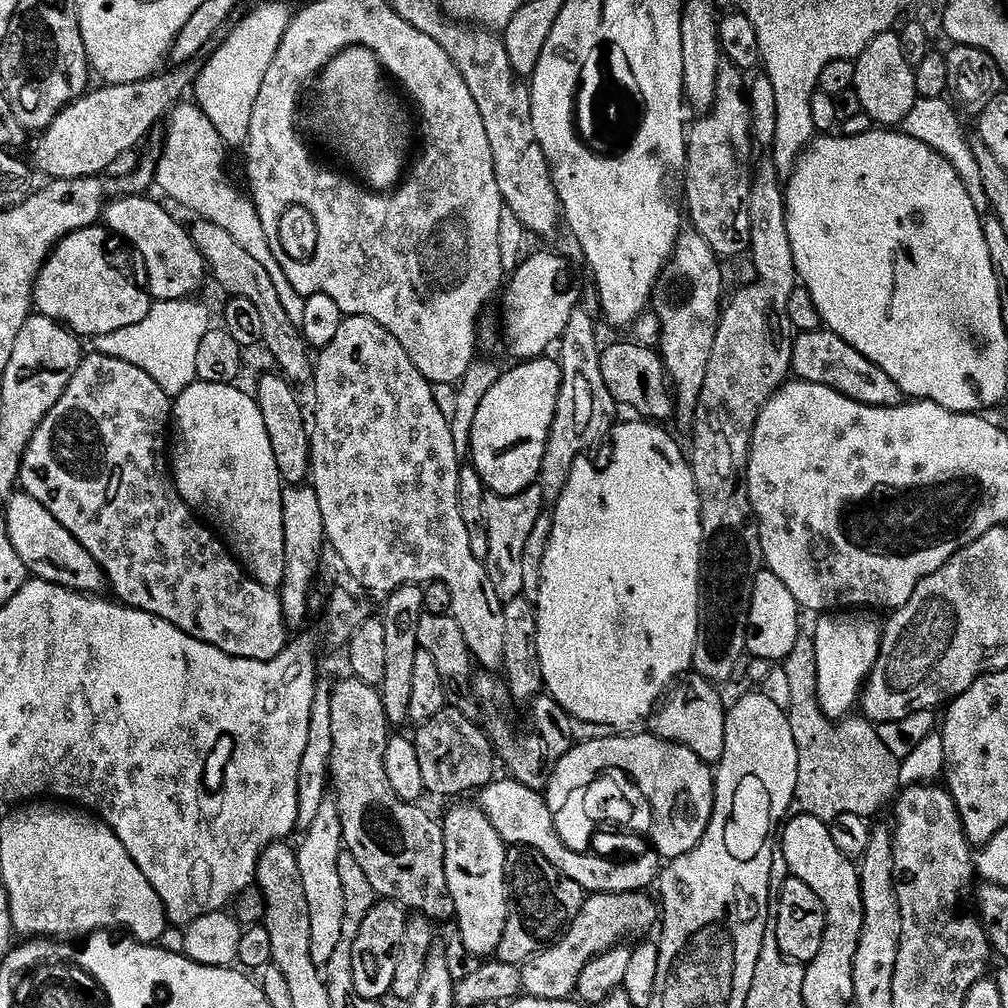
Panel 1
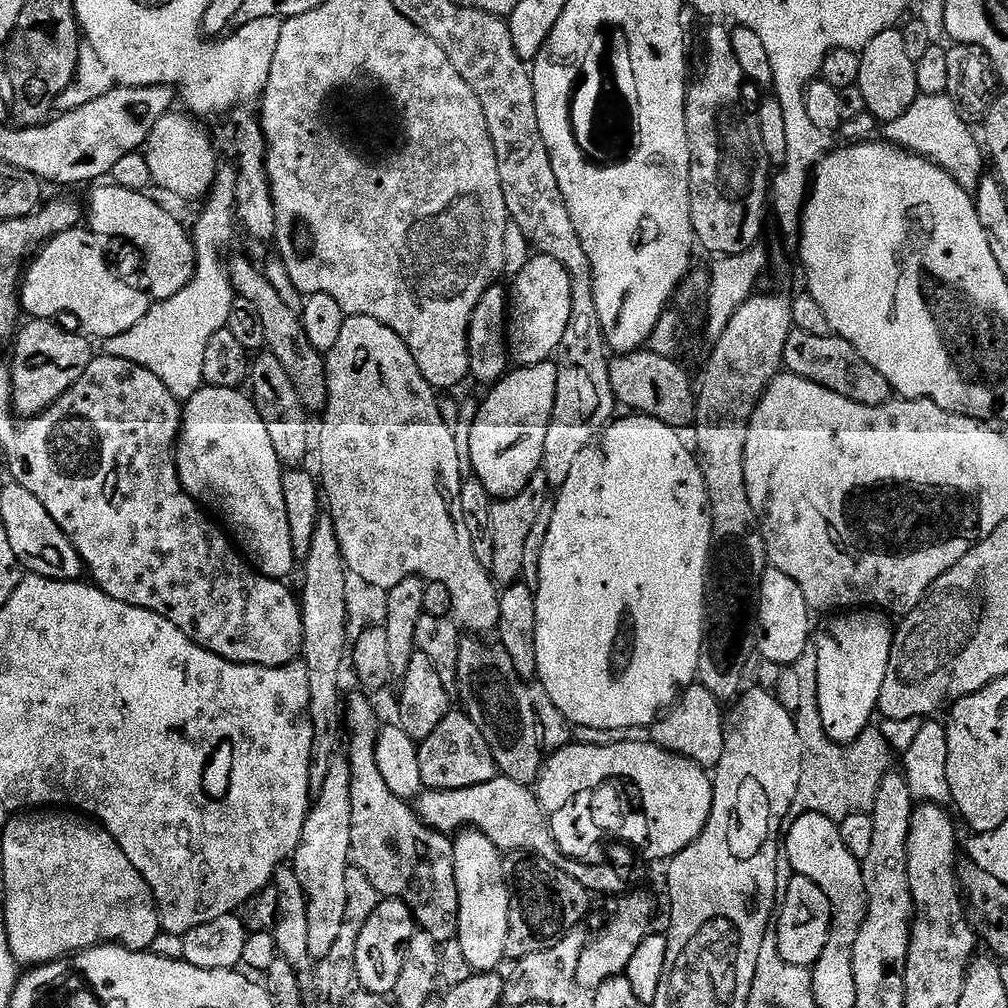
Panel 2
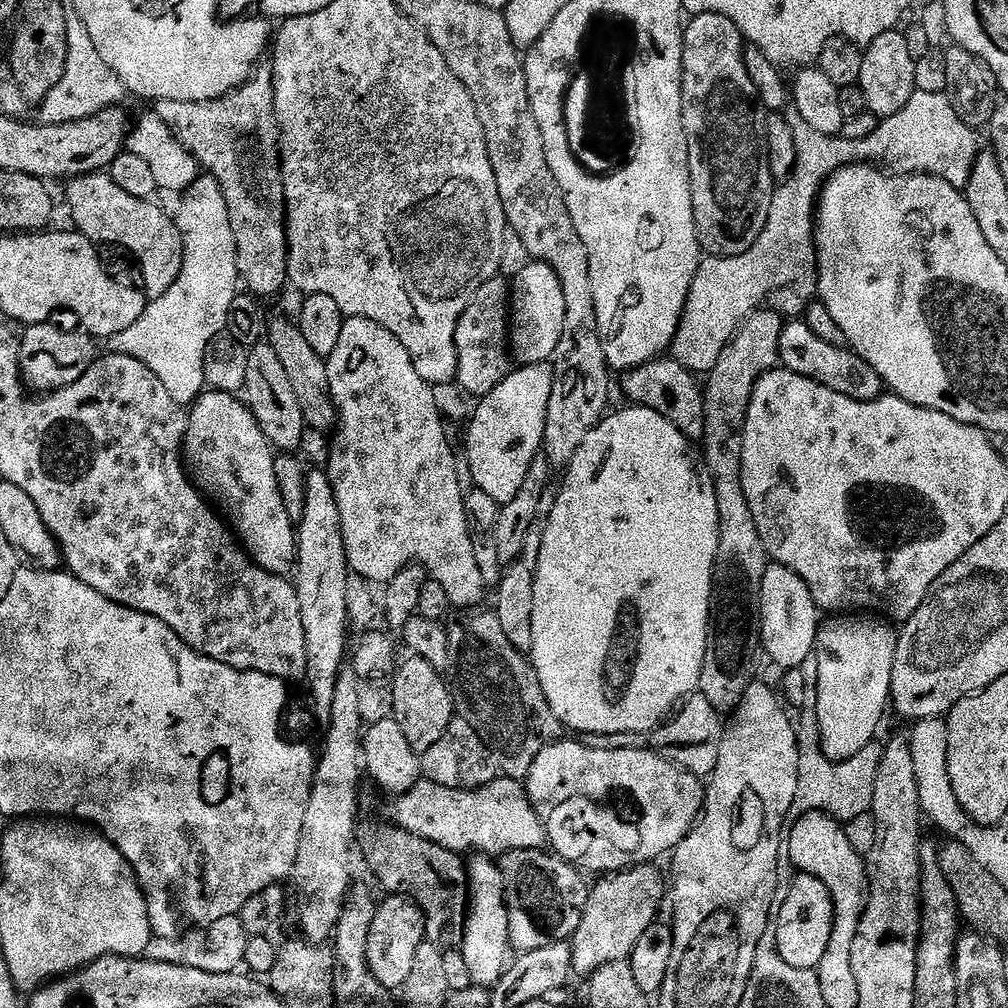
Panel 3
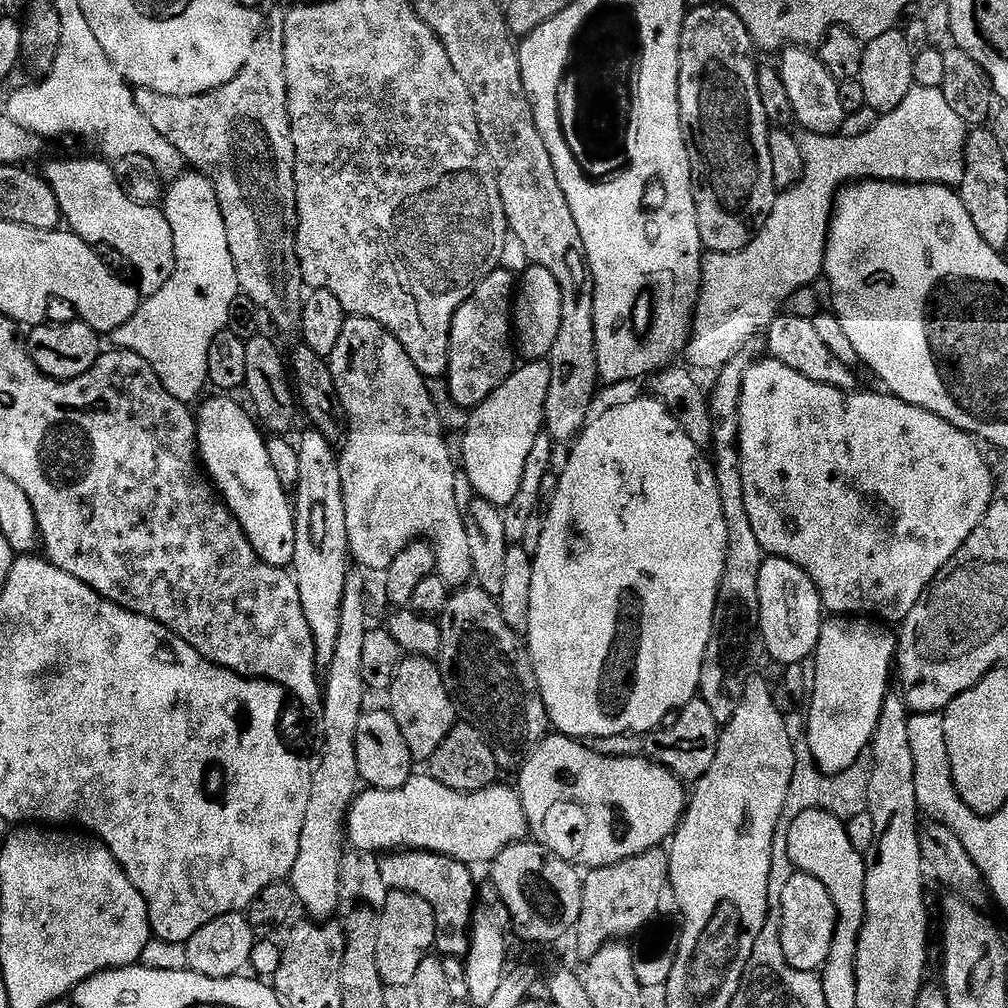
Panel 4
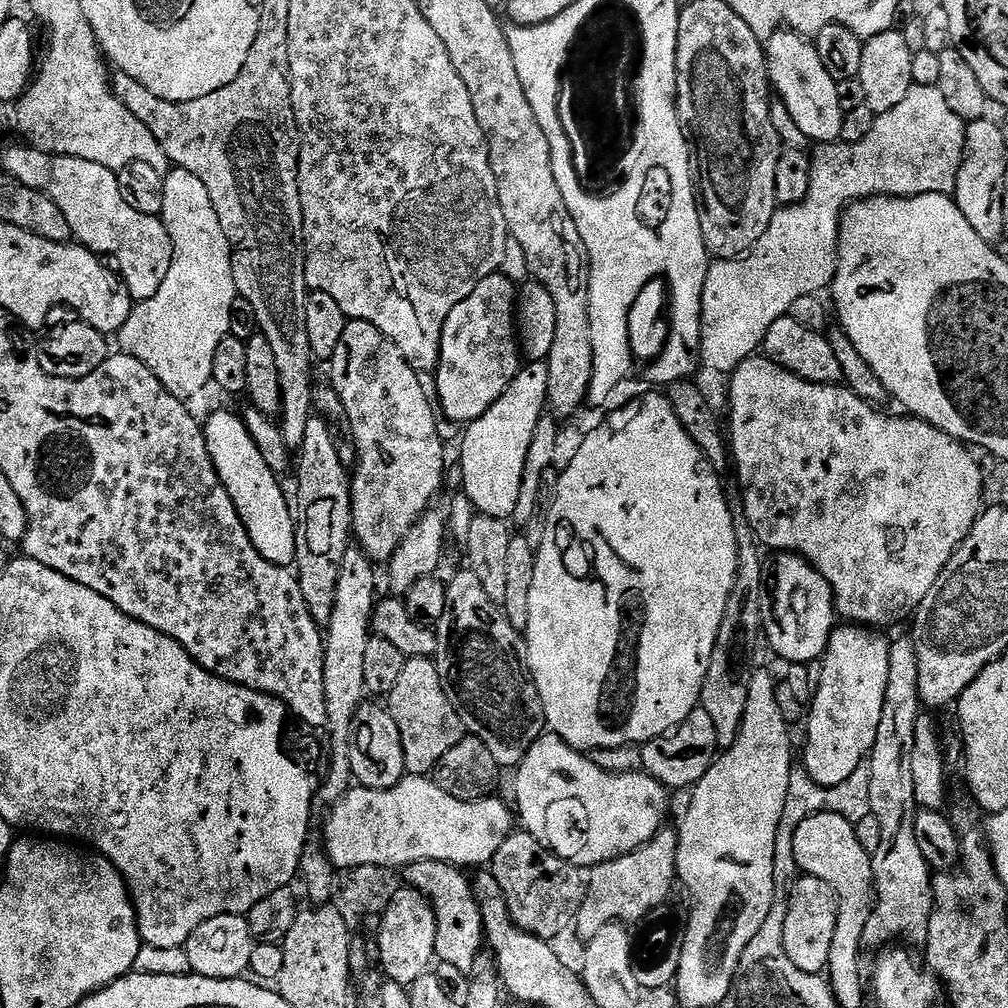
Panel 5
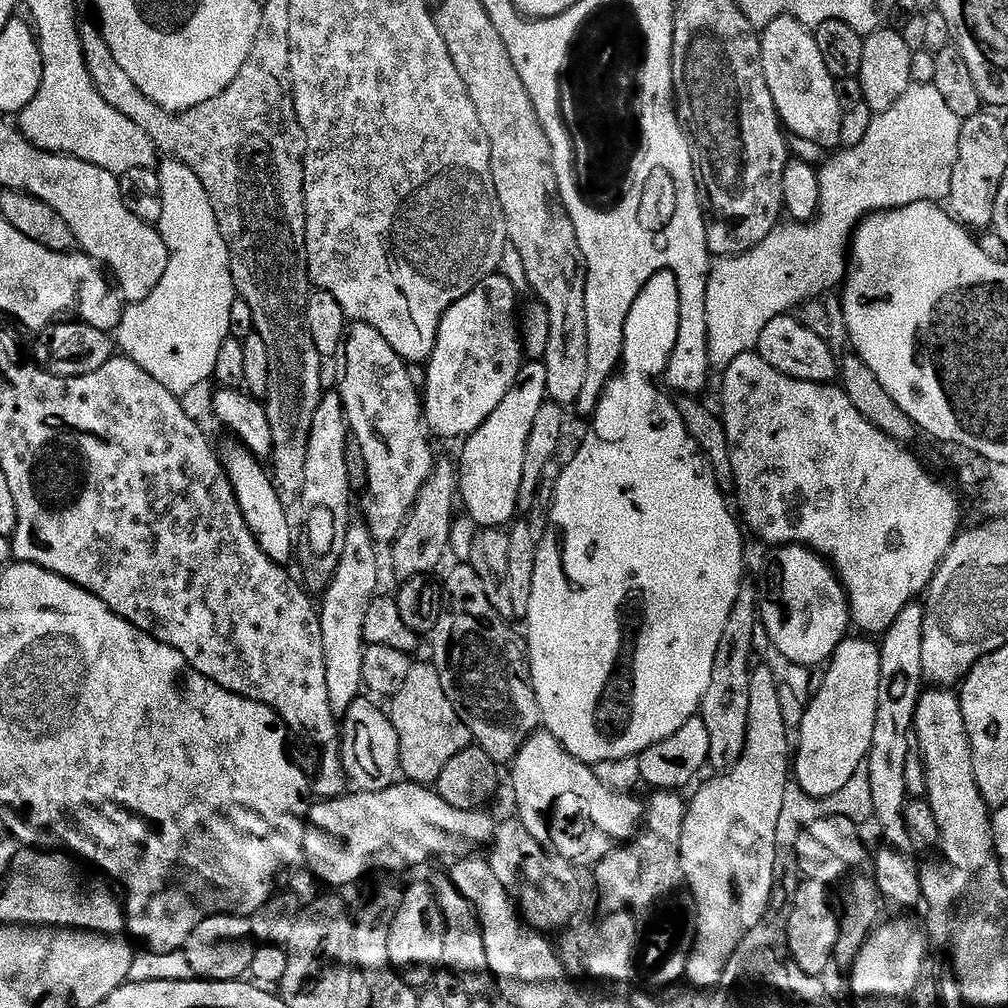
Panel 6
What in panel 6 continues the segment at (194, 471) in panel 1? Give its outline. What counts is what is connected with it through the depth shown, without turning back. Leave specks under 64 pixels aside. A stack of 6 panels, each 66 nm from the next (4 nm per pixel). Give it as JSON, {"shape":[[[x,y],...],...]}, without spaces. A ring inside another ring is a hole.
{"shape":[[[231,442],[222,448],[224,473],[230,478],[234,494],[238,498],[238,506],[242,510],[242,518],[246,518],[246,526],[250,526],[250,534],[254,534],[254,542],[262,546],[262,550],[274,563],[287,565],[293,559],[297,541],[294,539],[294,524],[288,521],[288,512],[284,509],[285,497],[276,487],[269,469],[250,449],[239,442]]]}

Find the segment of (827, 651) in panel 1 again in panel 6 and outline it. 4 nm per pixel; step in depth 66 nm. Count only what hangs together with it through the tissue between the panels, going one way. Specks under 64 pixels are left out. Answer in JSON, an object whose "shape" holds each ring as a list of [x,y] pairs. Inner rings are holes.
{"shape":[[[860,634],[849,635],[836,647],[826,671],[824,681],[821,684],[819,681],[812,699],[803,709],[800,749],[794,752],[795,783],[806,794],[818,798],[838,794],[856,771],[865,767],[874,742],[874,722],[878,718],[879,643]]]}

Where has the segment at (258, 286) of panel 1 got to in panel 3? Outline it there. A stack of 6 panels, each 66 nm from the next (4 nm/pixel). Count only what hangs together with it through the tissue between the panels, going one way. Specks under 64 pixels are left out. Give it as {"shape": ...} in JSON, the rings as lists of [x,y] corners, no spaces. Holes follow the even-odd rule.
{"shape":[[[276,320],[267,325],[266,342],[274,346],[282,366],[290,382],[294,385],[294,395],[298,398],[298,406],[302,406],[305,425],[316,432],[328,432],[337,427],[338,413],[336,403],[330,390],[330,374],[328,373],[328,361],[319,356],[317,351],[306,342],[305,335],[299,325],[292,320]]]}

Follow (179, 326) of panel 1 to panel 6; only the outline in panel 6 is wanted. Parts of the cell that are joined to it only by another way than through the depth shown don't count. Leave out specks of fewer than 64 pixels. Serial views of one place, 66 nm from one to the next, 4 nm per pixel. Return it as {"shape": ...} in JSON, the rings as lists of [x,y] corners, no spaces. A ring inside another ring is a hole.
{"shape":[[[165,159],[159,165],[158,173],[162,196],[162,216],[158,227],[168,251],[166,274],[162,274],[162,282],[158,282],[150,298],[125,307],[124,317],[116,327],[114,340],[119,351],[121,348],[124,351],[121,353],[127,359],[142,366],[142,370],[146,370],[150,378],[158,378],[158,382],[162,382],[166,390],[185,394],[184,392],[192,392],[199,384],[213,379],[218,350],[222,350],[222,342],[230,339],[230,310],[237,294],[232,281],[228,247],[222,238],[222,230],[218,230],[218,218],[214,218],[214,206],[210,206],[210,194],[206,194],[206,186],[198,182],[198,174],[194,174],[194,170],[190,170],[190,166],[186,166],[181,160]]]}

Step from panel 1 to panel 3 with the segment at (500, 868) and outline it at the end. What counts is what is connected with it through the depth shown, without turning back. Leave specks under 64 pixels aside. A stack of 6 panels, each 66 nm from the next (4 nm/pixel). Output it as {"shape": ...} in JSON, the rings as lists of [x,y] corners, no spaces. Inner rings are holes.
{"shape":[[[476,854],[467,861],[468,870],[468,919],[464,922],[464,942],[462,951],[466,958],[466,967],[470,970],[473,985],[491,989],[500,980],[500,975],[510,963],[510,918],[508,917],[508,903],[504,897],[504,875],[500,873],[499,863],[495,859],[483,854]]]}

